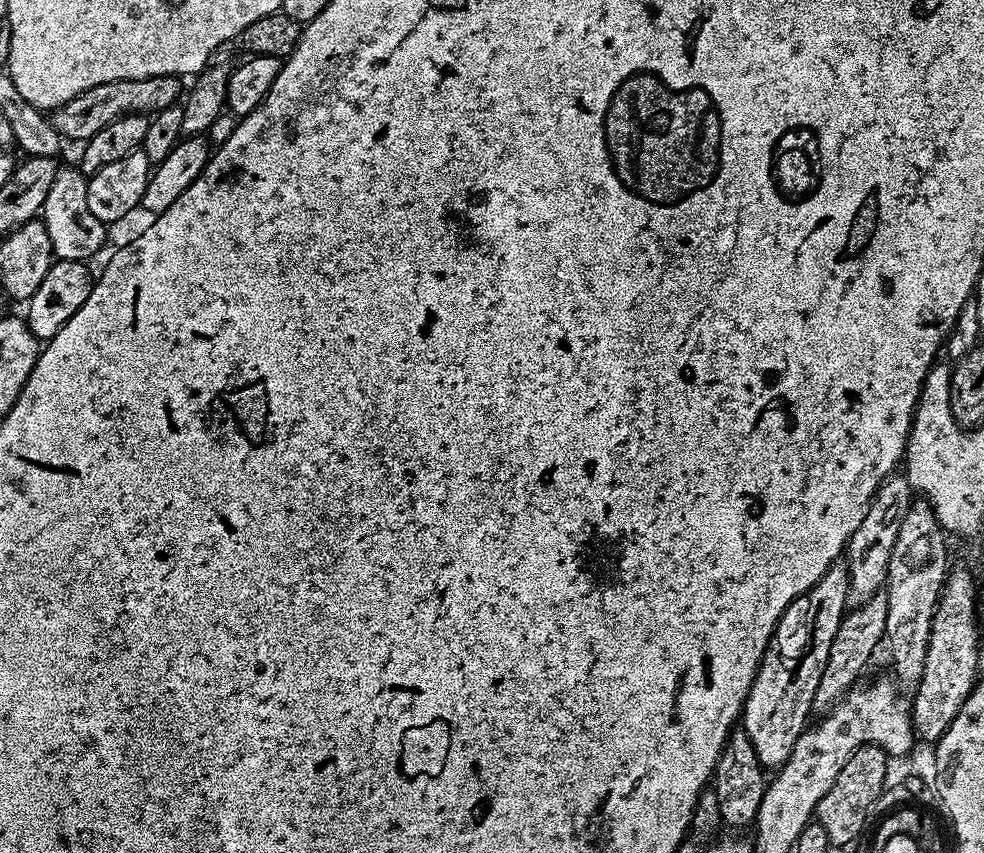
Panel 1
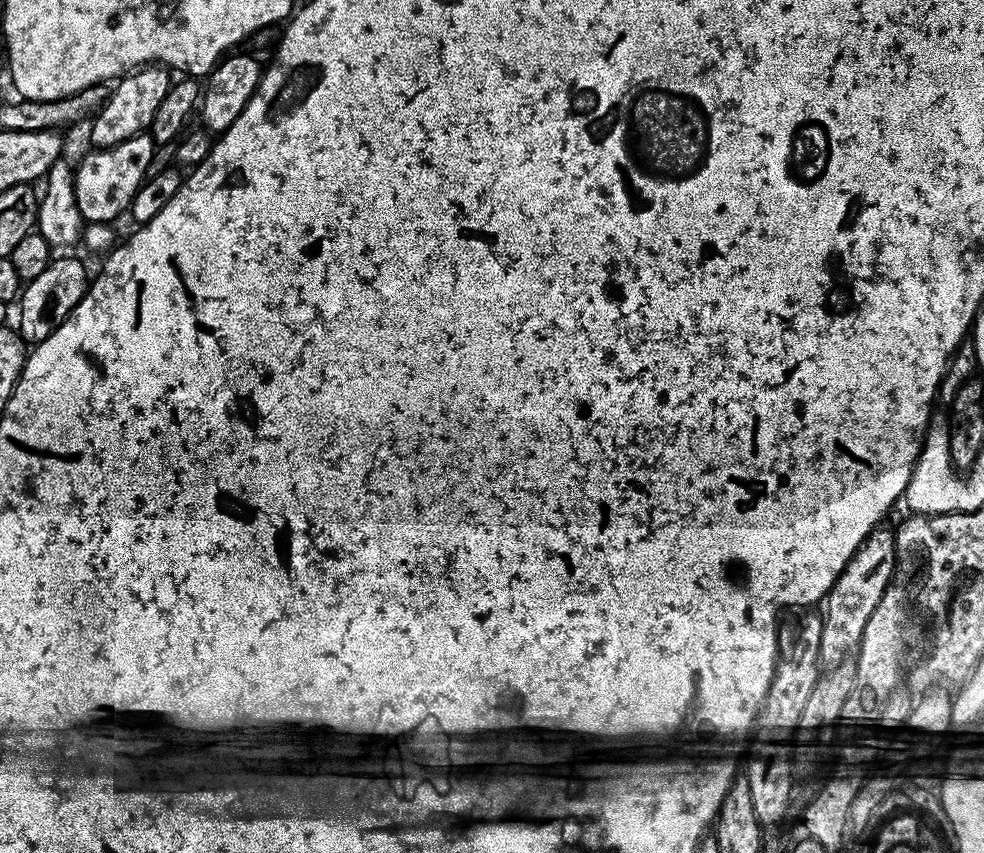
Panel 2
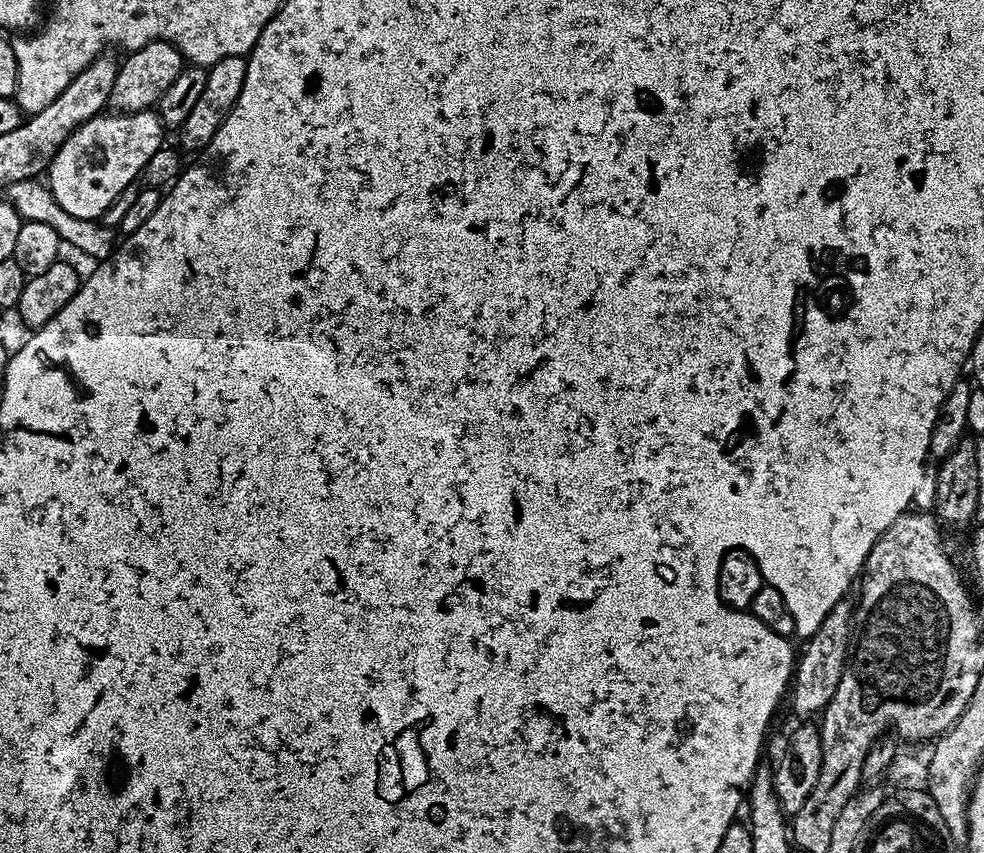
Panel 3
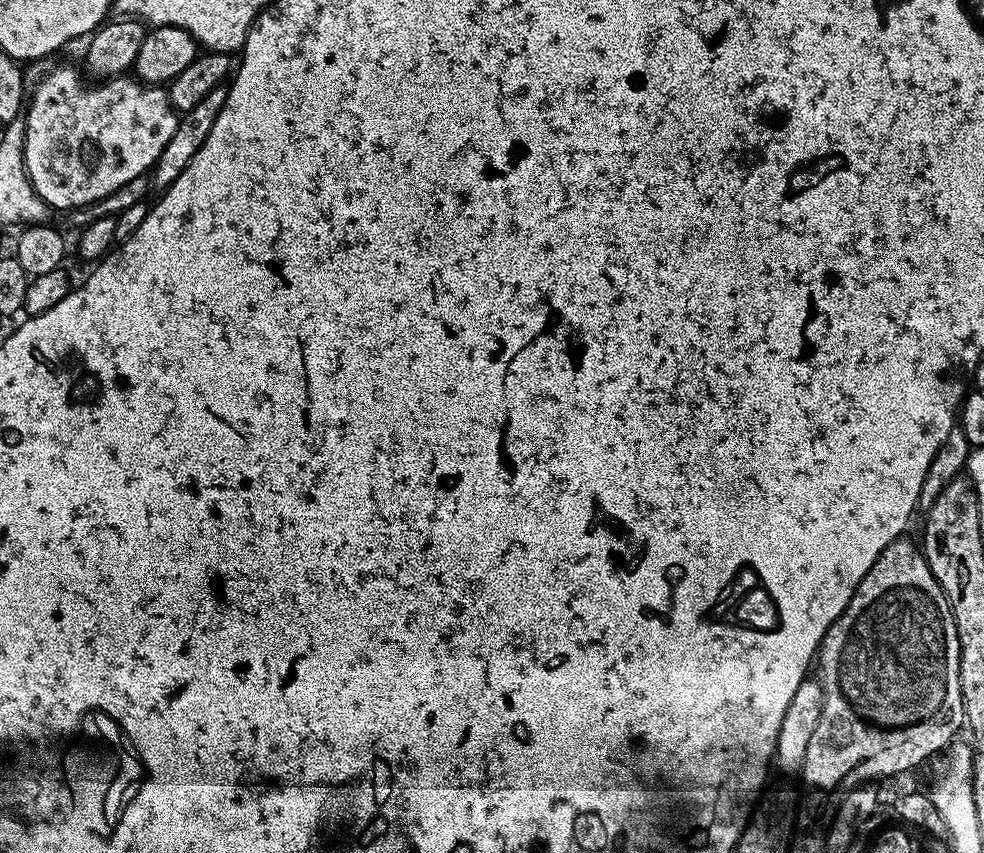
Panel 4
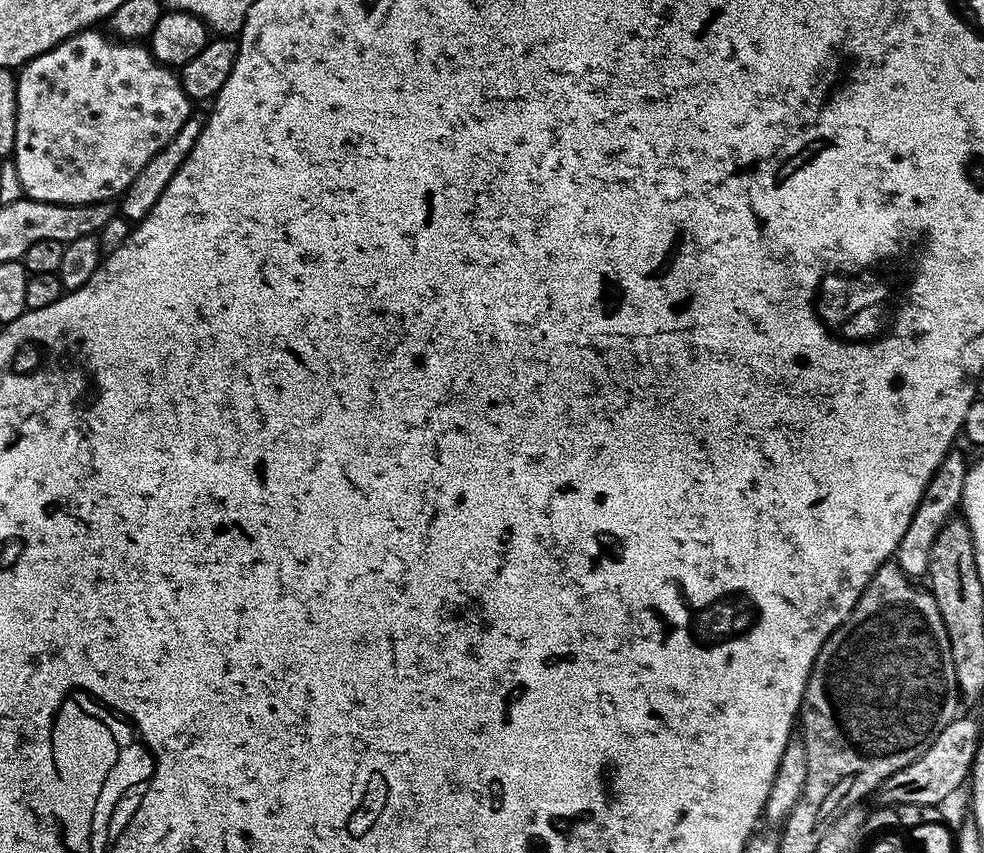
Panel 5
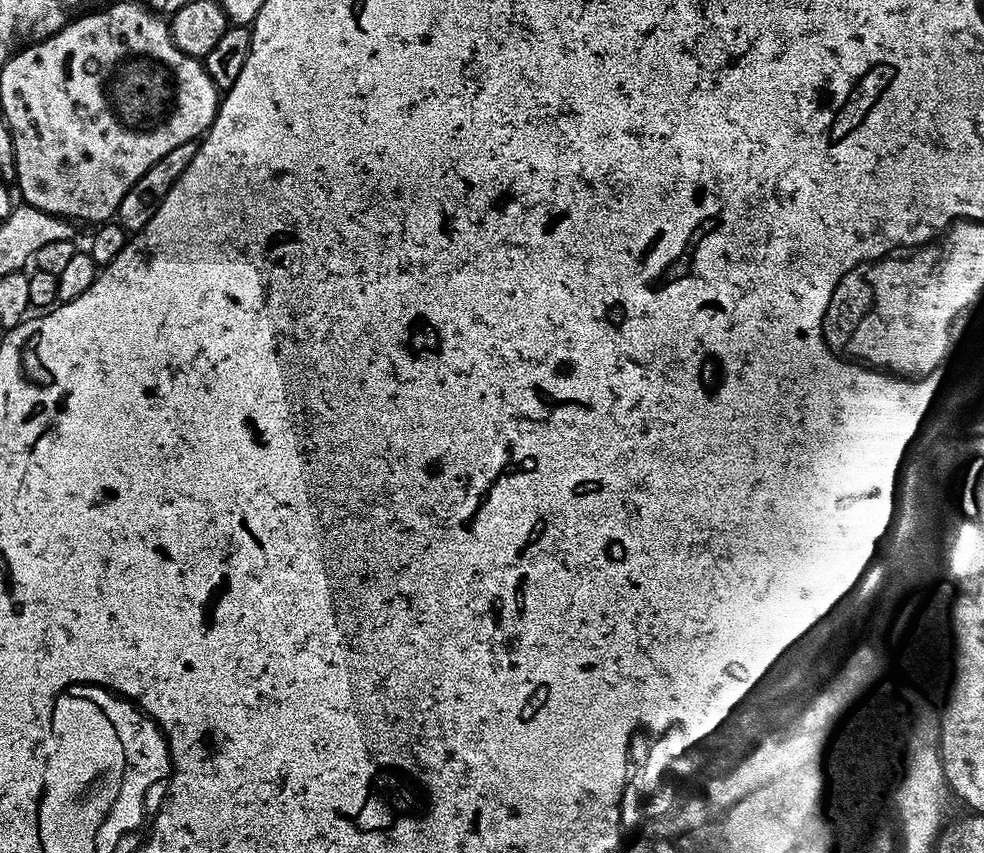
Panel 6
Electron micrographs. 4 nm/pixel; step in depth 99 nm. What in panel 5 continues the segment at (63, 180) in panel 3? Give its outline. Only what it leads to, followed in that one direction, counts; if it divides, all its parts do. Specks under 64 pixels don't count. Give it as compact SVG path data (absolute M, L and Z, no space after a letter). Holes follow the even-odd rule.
M85 30L63 40L46 54L38 54L38 58L28 61L19 69L16 76L16 150L14 163L18 178L23 188L23 195L30 200L54 202L55 204L93 204L103 200L115 201L134 182L134 178L182 130L182 126L193 115L194 104L184 93L180 85L180 77L167 64L160 64L152 56L151 51L140 42L121 42L100 30Z

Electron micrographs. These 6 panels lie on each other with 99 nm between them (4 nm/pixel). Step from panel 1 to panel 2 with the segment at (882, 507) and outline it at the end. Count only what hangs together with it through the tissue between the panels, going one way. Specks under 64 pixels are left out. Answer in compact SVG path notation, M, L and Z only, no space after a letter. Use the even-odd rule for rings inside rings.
M873 529L863 540L825 597L819 663L827 669L840 665L859 647L866 624L894 578L894 562L898 558L895 531L882 529Z

